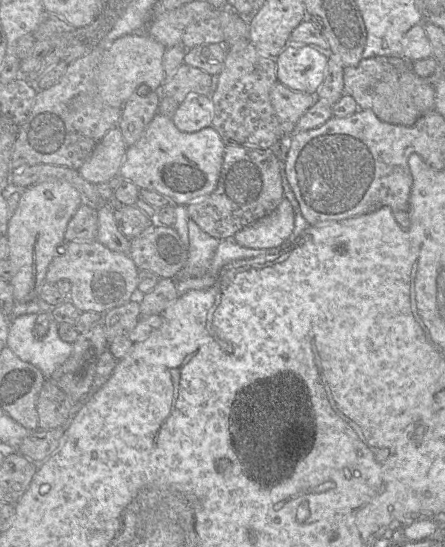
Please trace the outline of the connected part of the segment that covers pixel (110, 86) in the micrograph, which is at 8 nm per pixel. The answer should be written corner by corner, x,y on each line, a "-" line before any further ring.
135,32
116,39
105,49
96,70
96,83
102,99
113,107
122,108
140,85
159,90
165,81
163,56
166,47
147,32

